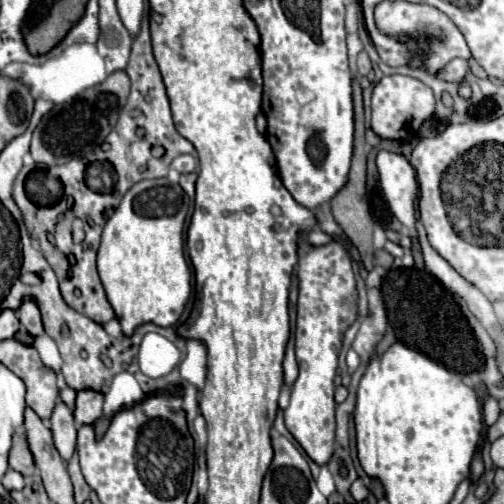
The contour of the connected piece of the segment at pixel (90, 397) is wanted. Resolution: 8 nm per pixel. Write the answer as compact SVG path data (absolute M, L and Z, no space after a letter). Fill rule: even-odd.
M82 390L76 396L76 410L74 410L74 418L76 424L94 424L96 418L102 416L102 402L104 402L104 394L102 392L94 392L94 390Z

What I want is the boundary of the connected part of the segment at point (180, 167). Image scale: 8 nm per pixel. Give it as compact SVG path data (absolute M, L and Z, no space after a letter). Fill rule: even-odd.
M182 154L182 156L178 156L178 158L172 162L172 168L178 170L180 174L194 172L194 170L196 170L196 160L194 160L192 154Z

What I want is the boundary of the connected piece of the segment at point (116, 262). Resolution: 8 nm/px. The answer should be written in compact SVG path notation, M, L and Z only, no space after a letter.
M168 178L142 180L124 194L114 216L106 222L98 248L98 274L124 336L132 336L134 330L146 322L154 322L158 326L172 326L180 318L192 292L192 274L184 258L182 238L189 206L190 199L180 188L180 184L174 184Z

